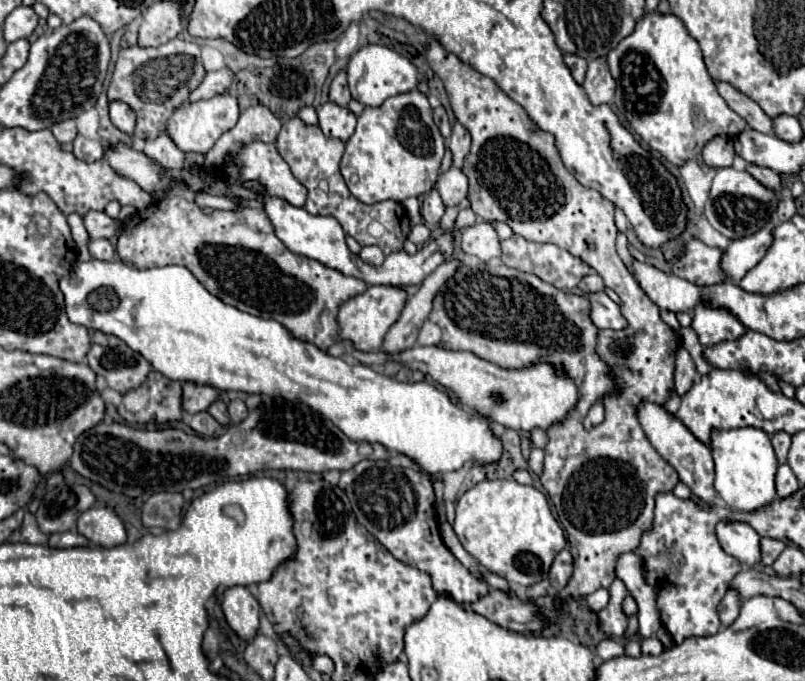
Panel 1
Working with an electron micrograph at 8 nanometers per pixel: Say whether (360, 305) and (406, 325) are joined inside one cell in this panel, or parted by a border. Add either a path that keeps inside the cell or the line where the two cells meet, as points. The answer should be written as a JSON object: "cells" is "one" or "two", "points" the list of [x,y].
{"cells":"two","points":[[380,351],[387,332],[399,319],[410,293]]}

